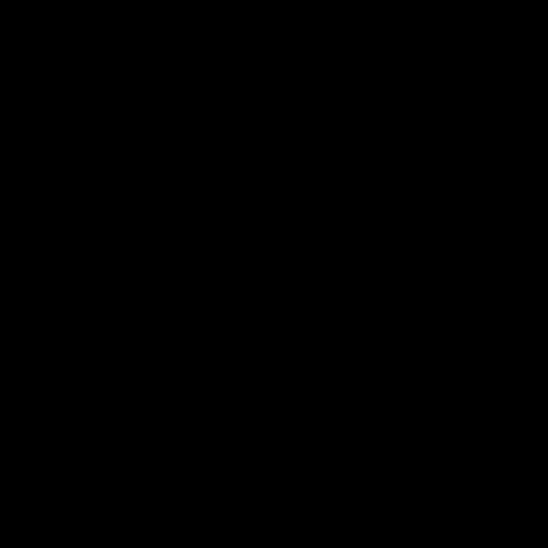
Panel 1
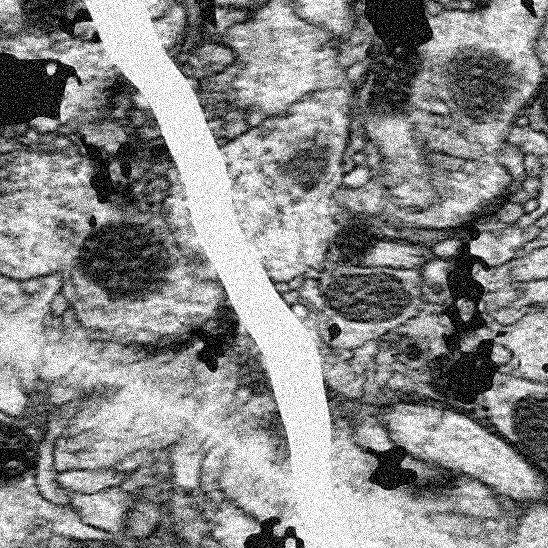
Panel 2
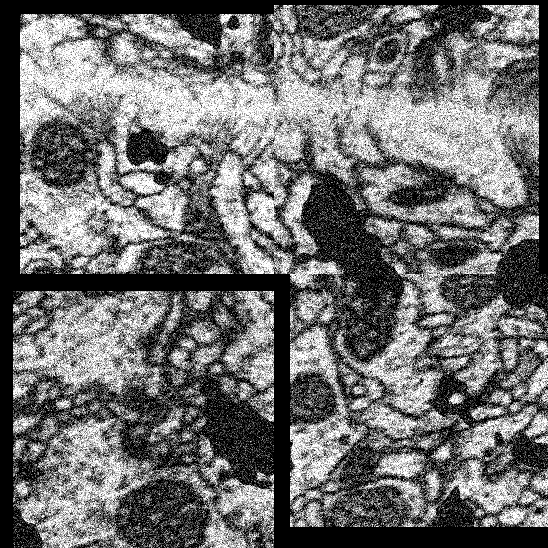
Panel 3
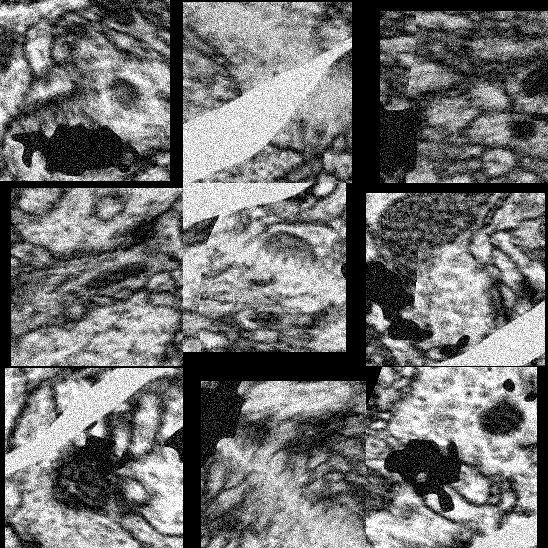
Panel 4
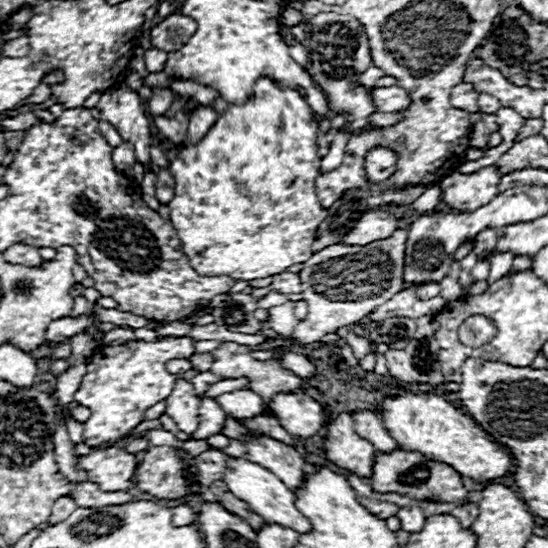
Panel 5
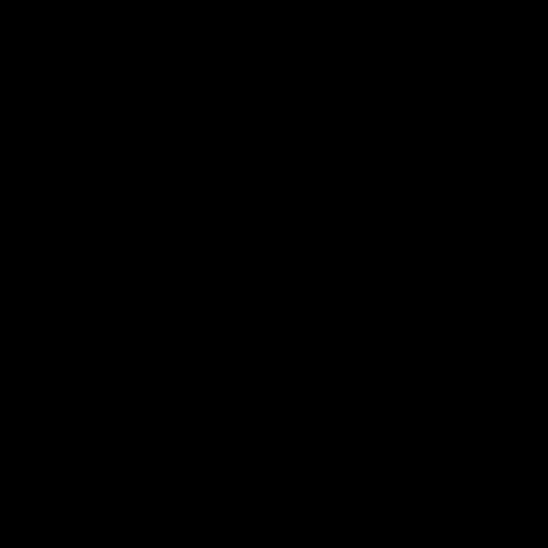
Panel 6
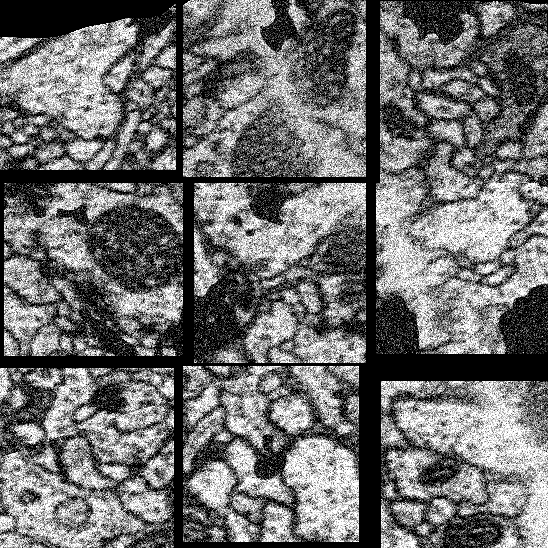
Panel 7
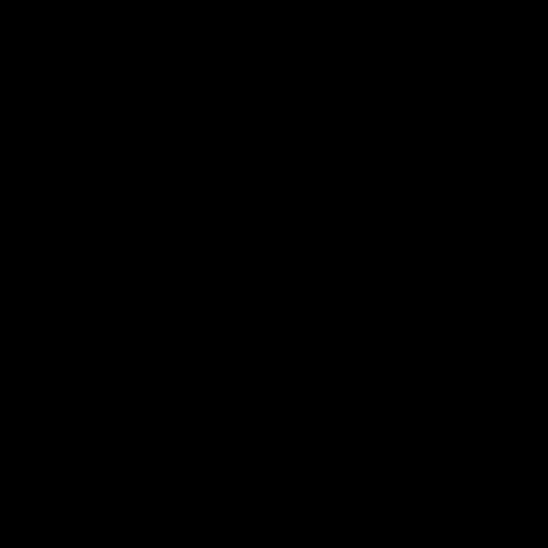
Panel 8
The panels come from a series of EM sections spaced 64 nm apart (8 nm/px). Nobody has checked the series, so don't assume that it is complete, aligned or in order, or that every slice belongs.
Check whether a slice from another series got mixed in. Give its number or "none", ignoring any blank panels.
none

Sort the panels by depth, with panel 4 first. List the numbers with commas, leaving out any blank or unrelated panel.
4, 5, 2, 3, 7

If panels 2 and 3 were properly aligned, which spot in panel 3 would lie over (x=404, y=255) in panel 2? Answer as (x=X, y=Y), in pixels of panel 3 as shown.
(x=403, y=465)

